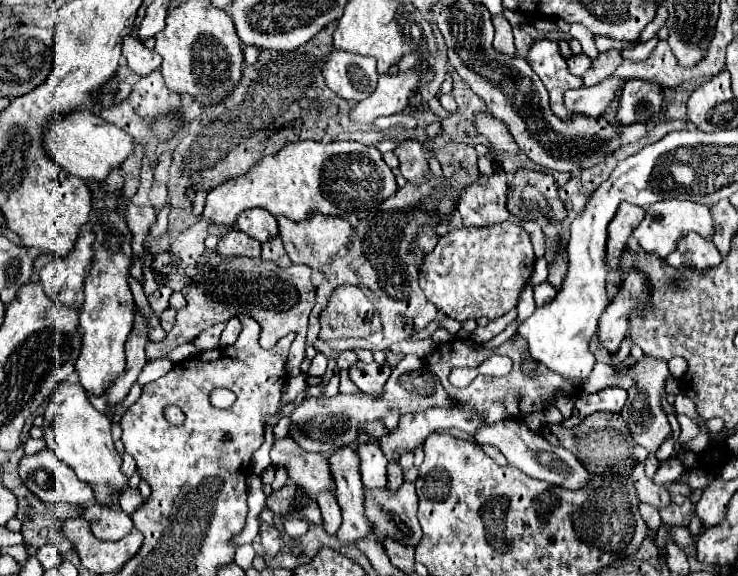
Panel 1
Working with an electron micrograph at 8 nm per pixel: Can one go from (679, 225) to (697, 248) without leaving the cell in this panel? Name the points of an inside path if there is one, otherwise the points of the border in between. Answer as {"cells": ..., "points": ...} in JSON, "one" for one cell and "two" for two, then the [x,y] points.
{"cells":"two","points":[[664,258],[667,258],[667,255],[675,251],[679,241],[689,233],[695,232],[700,235],[700,238],[712,240]]}

